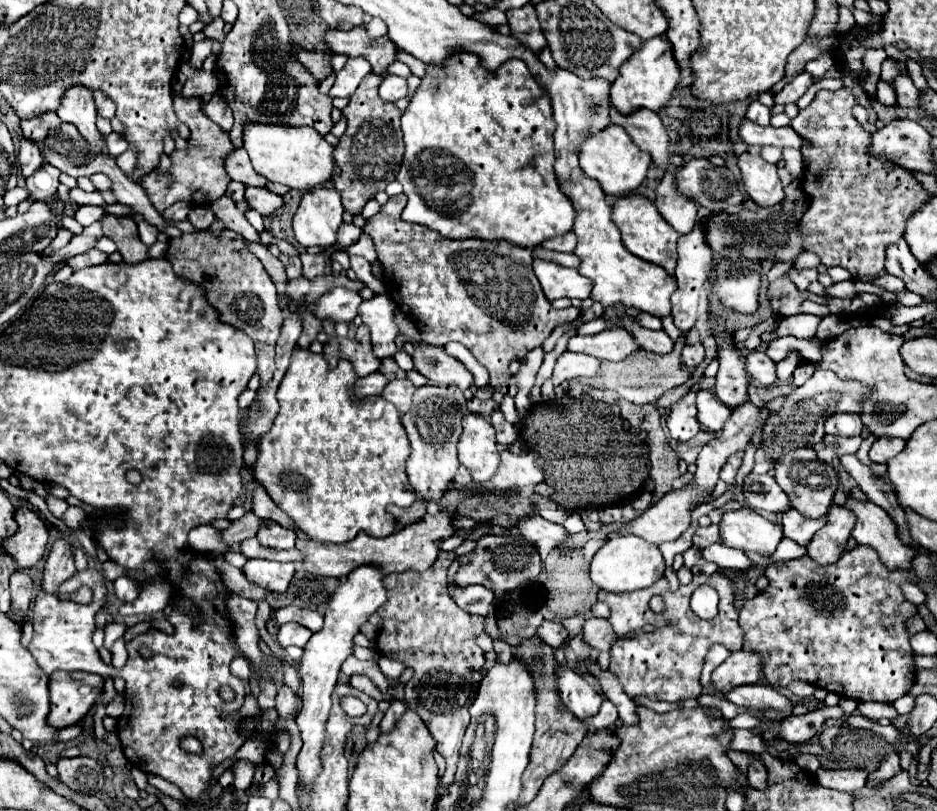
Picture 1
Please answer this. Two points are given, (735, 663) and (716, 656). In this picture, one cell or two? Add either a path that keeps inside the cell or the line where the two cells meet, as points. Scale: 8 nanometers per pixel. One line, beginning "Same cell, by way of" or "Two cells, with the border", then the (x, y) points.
Two cells, with the border (711, 690), (712, 672), (731, 653)

